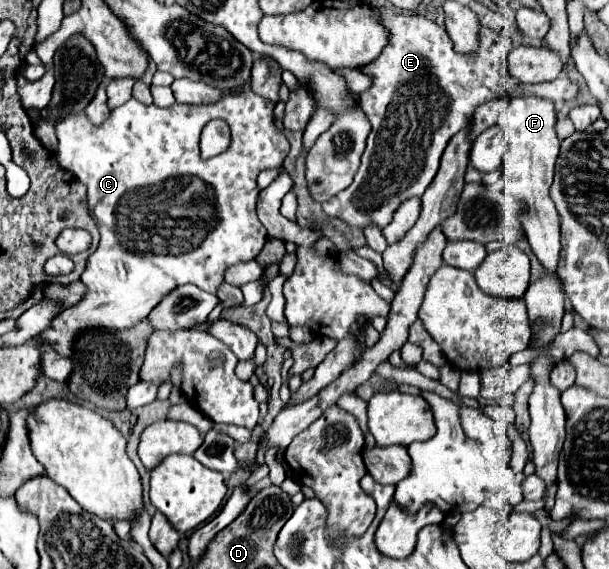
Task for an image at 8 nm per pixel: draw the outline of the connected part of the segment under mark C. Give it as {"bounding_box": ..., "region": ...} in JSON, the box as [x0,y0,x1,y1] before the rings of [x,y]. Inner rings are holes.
{"bounding_box":[41,90,289,356],"region":[[[245,90],[237,96],[225,96],[223,100],[219,100],[217,104],[211,104],[211,106],[189,106],[189,104],[175,104],[175,106],[169,106],[169,108],[159,108],[155,104],[151,106],[145,106],[141,102],[137,102],[135,98],[131,98],[129,102],[125,102],[123,106],[115,108],[107,122],[103,122],[103,126],[93,126],[89,122],[89,118],[85,114],[65,114],[57,120],[57,162],[61,168],[65,170],[71,170],[79,182],[83,182],[87,186],[87,208],[101,232],[101,242],[99,242],[99,248],[91,254],[91,260],[87,260],[87,268],[85,272],[81,274],[81,282],[89,288],[85,298],[73,306],[73,308],[67,308],[63,314],[59,314],[55,318],[55,322],[43,330],[41,338],[47,340],[61,356],[71,356],[71,348],[73,348],[73,342],[75,342],[75,336],[87,328],[115,328],[115,330],[125,330],[125,328],[131,328],[133,324],[141,322],[161,300],[163,300],[163,294],[169,294],[169,290],[175,290],[175,286],[181,286],[181,284],[195,284],[207,292],[215,292],[217,286],[223,282],[223,272],[225,268],[237,264],[237,262],[249,262],[253,258],[257,258],[257,254],[263,250],[265,242],[267,242],[267,232],[263,230],[263,224],[259,222],[257,218],[257,198],[259,198],[259,188],[257,188],[257,174],[265,168],[273,168],[273,166],[281,166],[285,156],[289,154],[289,140],[287,136],[283,134],[283,130],[279,130],[275,126],[275,116],[273,116],[273,108],[275,108],[275,102],[267,100],[267,98],[261,98],[257,96],[253,90]],[[213,118],[221,118],[229,124],[231,128],[231,146],[229,150],[225,150],[223,154],[215,156],[215,158],[209,158],[209,160],[201,160],[199,156],[199,134],[203,130],[203,126],[207,124],[207,120],[213,120]]]}

